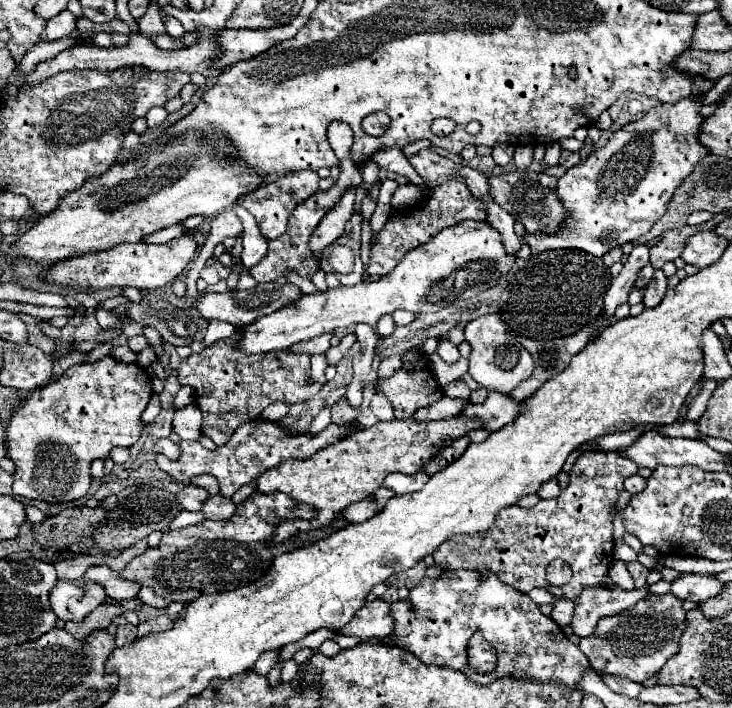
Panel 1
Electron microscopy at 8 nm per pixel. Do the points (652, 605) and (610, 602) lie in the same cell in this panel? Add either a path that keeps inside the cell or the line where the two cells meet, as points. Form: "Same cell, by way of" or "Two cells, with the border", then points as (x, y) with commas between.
Two cells, with the border (612, 618), (615, 614), (620, 614), (625, 610), (630, 610), (639, 600), (646, 598), (650, 593)

